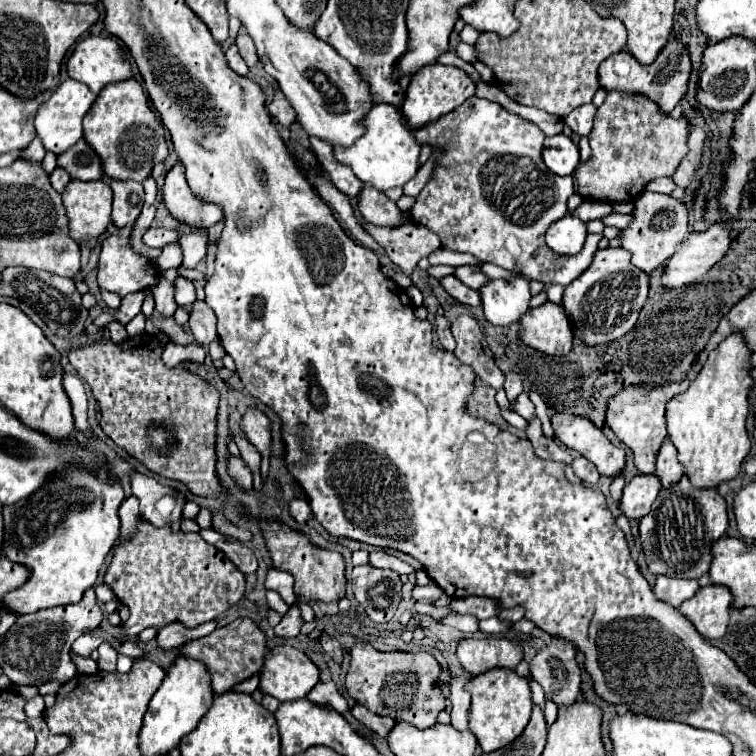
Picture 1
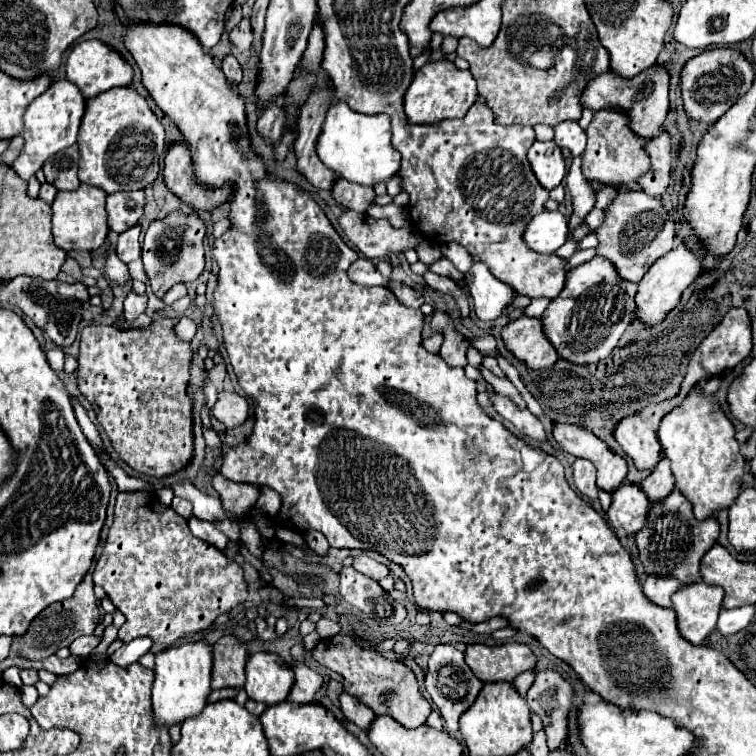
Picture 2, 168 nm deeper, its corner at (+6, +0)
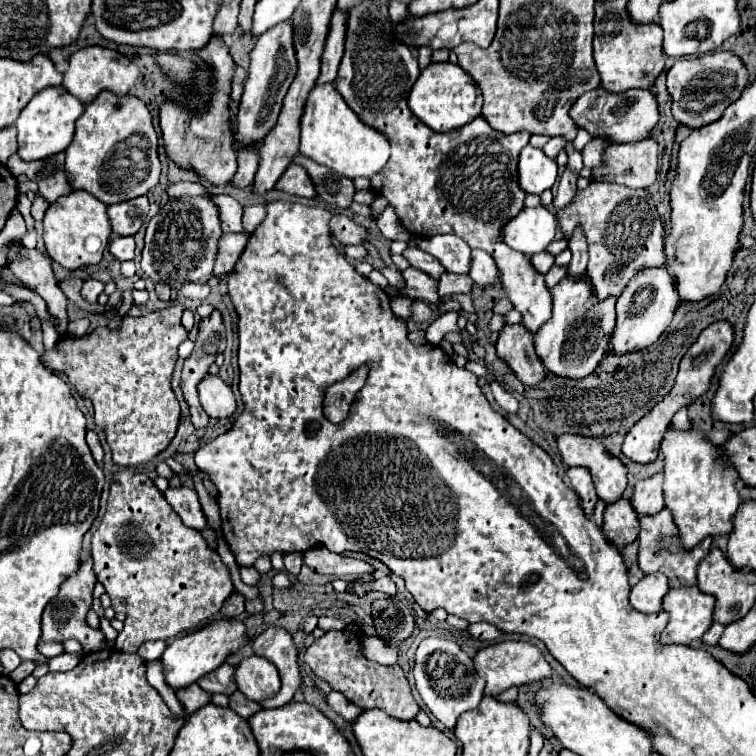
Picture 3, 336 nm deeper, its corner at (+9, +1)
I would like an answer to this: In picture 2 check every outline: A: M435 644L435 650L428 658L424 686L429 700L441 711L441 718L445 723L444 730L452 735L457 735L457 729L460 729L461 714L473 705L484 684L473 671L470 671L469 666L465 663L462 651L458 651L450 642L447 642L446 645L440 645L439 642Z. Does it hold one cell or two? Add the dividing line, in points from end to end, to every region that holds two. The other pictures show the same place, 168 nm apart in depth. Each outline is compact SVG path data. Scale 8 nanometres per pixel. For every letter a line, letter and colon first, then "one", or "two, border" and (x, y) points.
A: one

